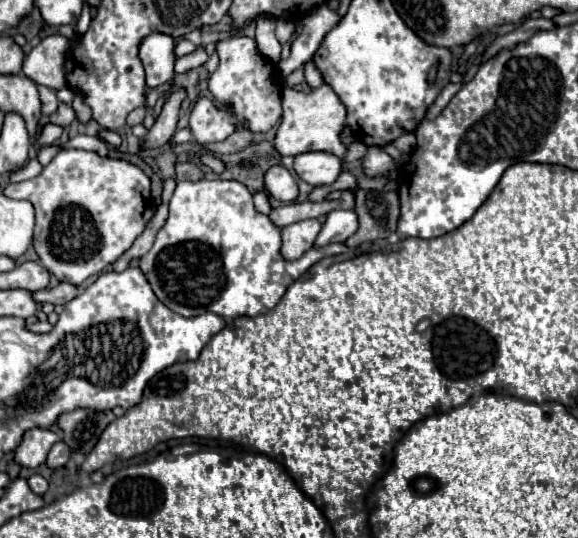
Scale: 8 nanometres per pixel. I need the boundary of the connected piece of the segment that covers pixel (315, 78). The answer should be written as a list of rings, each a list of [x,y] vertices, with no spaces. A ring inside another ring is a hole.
[[[307,62],[307,64],[303,66],[303,70],[305,70],[305,82],[307,82],[311,88],[319,88],[319,86],[323,84],[323,78],[321,78],[321,74],[319,74],[319,70],[315,68],[313,62]]]

